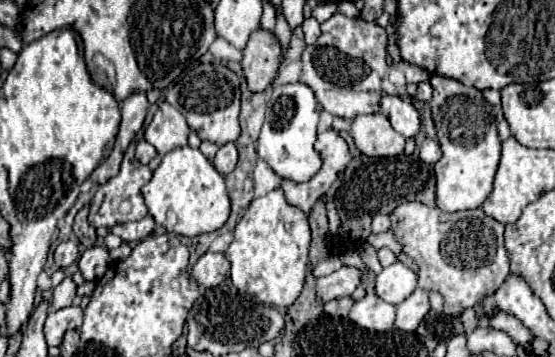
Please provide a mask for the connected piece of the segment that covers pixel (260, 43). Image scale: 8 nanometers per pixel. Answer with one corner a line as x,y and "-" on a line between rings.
262,27
252,31
242,59
242,69
248,79
250,91
258,93
270,87
270,83
276,77
280,57
282,57
282,45
274,35
274,31

